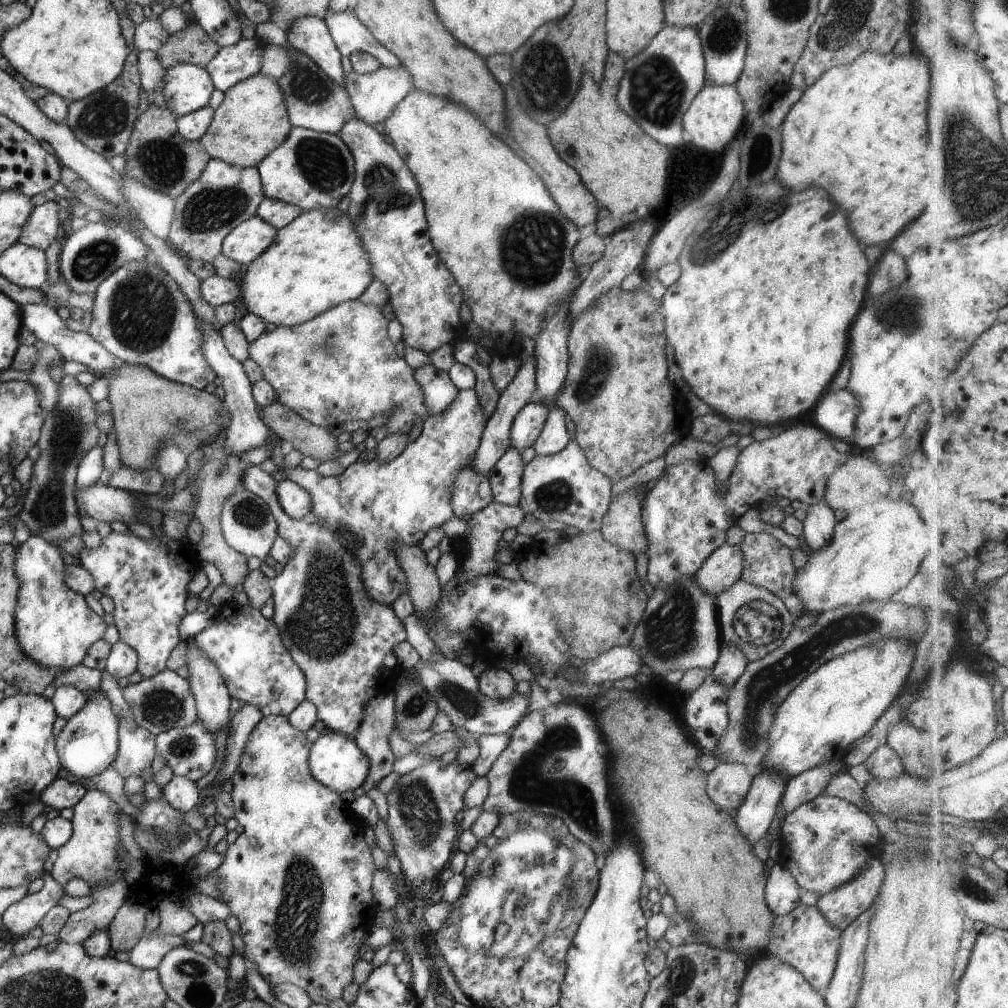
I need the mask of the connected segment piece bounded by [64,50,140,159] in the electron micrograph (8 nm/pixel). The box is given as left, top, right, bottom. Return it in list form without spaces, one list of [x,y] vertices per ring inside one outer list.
[[[133,50],[127,54],[121,74],[107,86],[91,92],[79,100],[68,102],[64,124],[83,146],[87,146],[89,150],[106,159],[124,152],[136,120],[140,88],[137,55],[138,52],[133,52]]]

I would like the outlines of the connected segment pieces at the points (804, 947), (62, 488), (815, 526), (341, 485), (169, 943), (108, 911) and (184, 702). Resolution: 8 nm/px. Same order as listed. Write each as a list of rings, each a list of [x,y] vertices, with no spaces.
[[[799,903],[791,912],[773,916],[772,919],[767,952],[779,956],[781,962],[797,970],[811,988],[819,990],[825,987],[835,970],[841,944],[841,930],[829,926],[829,922],[823,918],[816,905],[805,906]]]
[[[62,376],[57,384],[57,404],[44,412],[41,433],[35,444],[39,448],[39,456],[33,462],[31,480],[25,482],[26,493],[21,496],[21,510],[15,515],[17,522],[21,522],[30,535],[55,543],[56,540],[67,540],[73,534],[79,536],[84,532],[70,487],[75,484],[79,460],[96,445],[99,438],[94,405],[87,389],[75,380],[75,376]]]
[[[823,500],[808,505],[801,527],[802,538],[806,546],[809,546],[813,552],[823,548],[831,540],[835,523],[833,509]]]
[[[458,390],[447,410],[429,414],[421,424],[419,436],[407,443],[391,462],[375,462],[370,457],[349,464],[339,475],[326,477],[299,465],[283,468],[285,455],[277,436],[269,460],[287,480],[307,490],[311,496],[310,512],[323,526],[337,531],[341,525],[353,538],[355,546],[351,546],[350,551],[359,562],[359,576],[367,596],[391,607],[403,592],[408,594],[405,574],[395,560],[395,546],[419,545],[431,528],[453,517],[449,502],[453,478],[461,466],[472,461],[487,419],[475,390]]]
[[[154,929],[144,934],[131,948],[128,961],[137,968],[155,969],[168,950],[183,944],[181,936],[159,934]]]
[[[123,878],[113,884],[100,884],[90,890],[93,902],[86,908],[68,914],[58,938],[69,944],[82,944],[95,930],[109,926],[115,911],[127,898],[128,884]]]
[[[167,668],[154,674],[151,678],[145,678],[124,687],[123,698],[129,706],[136,726],[141,726],[154,735],[170,728],[189,726],[196,718],[195,700],[191,694],[189,681]]]

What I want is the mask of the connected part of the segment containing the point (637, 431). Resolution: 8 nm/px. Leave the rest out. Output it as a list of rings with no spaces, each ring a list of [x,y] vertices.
[[[642,285],[636,290],[623,291],[619,286],[611,288],[611,290],[605,290],[601,292],[599,296],[595,297],[595,300],[587,306],[587,310],[583,310],[575,322],[572,322],[569,338],[567,338],[567,350],[568,350],[568,366],[563,380],[563,386],[557,396],[555,396],[554,403],[557,407],[562,408],[569,418],[573,421],[575,432],[574,439],[579,445],[579,448],[583,450],[587,462],[591,468],[595,468],[601,474],[604,474],[612,483],[619,479],[635,472],[637,468],[647,464],[650,460],[657,458],[658,456],[664,456],[665,451],[675,441],[681,439],[689,430],[689,418],[683,418],[681,414],[677,414],[677,395],[673,393],[673,388],[667,380],[667,366],[670,361],[666,356],[666,334],[664,332],[664,317],[661,313],[660,304],[654,302],[648,294],[646,285]]]

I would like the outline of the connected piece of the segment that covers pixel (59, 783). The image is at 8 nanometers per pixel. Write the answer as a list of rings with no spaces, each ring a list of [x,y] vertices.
[[[55,777],[43,788],[38,800],[44,806],[49,806],[49,808],[60,811],[63,808],[72,808],[72,806],[75,806],[75,803],[79,802],[85,791],[85,788],[81,785],[81,781]]]

